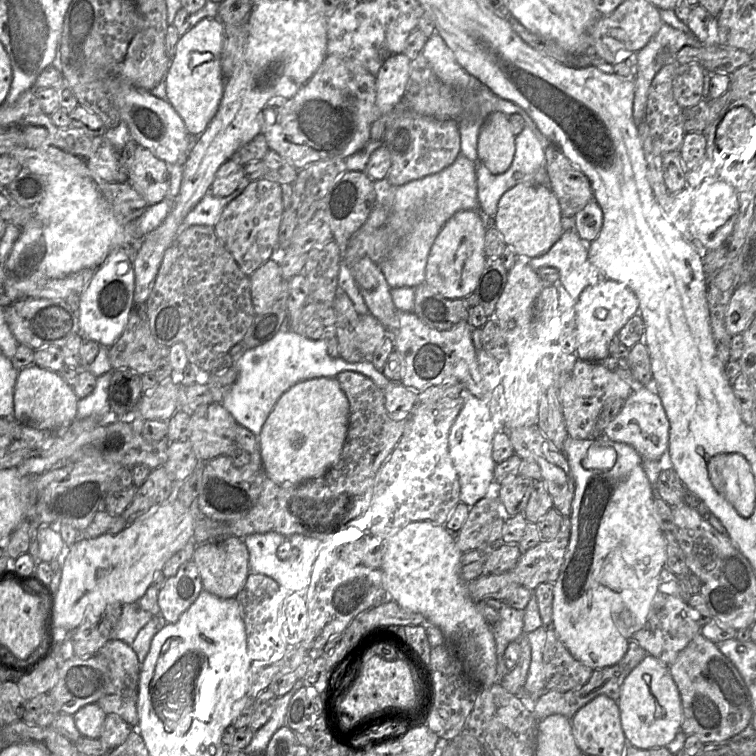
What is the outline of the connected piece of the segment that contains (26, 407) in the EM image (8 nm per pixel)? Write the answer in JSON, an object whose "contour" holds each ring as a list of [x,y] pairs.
{"contour":[[[35,364],[18,371],[13,395],[13,419],[34,429],[61,432],[77,417],[78,398],[59,373]]]}

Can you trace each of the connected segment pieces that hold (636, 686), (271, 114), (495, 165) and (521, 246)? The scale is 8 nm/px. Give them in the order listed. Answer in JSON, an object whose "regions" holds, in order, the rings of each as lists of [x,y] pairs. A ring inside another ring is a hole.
{"regions":[[[[646,655],[626,677],[618,705],[629,745],[640,749],[666,747],[681,730],[682,703],[679,689],[669,666],[651,655]]],[[[327,55],[314,75],[299,89],[299,91],[287,100],[277,100],[267,109],[264,107],[261,112],[261,133],[266,137],[269,150],[277,152],[281,157],[293,165],[297,170],[302,170],[308,165],[332,158],[346,159],[350,155],[360,150],[370,140],[370,129],[372,124],[379,118],[380,112],[376,105],[376,77],[368,72],[359,62],[348,58]]],[[[495,112],[488,116],[480,129],[477,143],[477,163],[483,164],[492,174],[502,174],[508,170],[515,154],[515,138],[509,116]]],[[[521,183],[503,194],[496,215],[489,220],[519,258],[532,259],[549,252],[563,238],[562,216],[559,201],[548,185]]]]}

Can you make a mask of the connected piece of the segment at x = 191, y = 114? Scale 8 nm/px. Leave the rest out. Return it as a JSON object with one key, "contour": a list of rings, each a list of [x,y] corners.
{"contour":[[[204,18],[179,37],[165,76],[167,101],[183,120],[192,137],[200,136],[214,118],[224,92],[221,69],[224,25],[218,18]]]}

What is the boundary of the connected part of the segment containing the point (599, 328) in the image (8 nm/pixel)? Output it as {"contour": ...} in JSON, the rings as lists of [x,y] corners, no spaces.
{"contour":[[[603,279],[583,290],[574,310],[575,353],[579,358],[594,358],[602,351],[605,339],[616,336],[627,320],[636,314],[637,300],[634,292],[625,284]]]}

